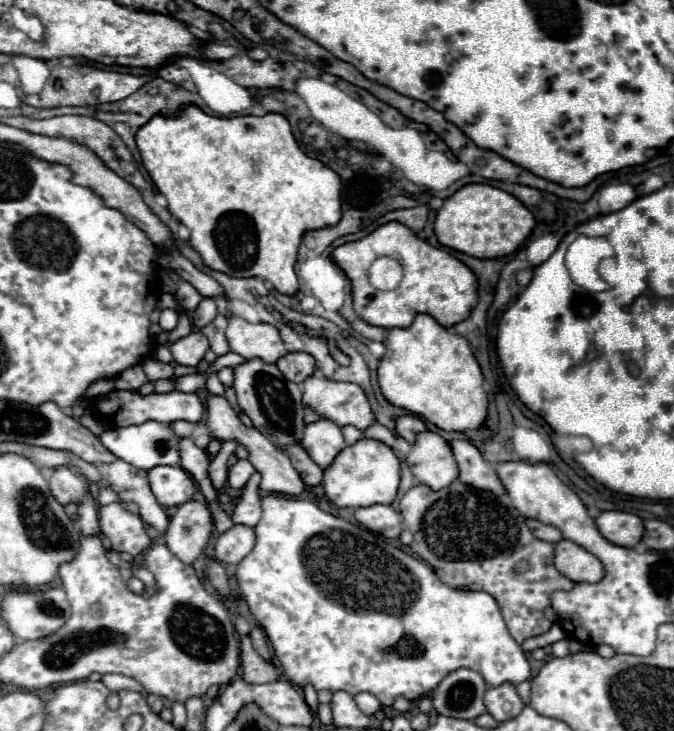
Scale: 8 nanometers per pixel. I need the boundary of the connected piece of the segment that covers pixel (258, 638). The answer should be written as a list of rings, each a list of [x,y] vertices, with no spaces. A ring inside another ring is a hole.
[[[253,627],[251,633],[249,633],[249,637],[253,639],[253,647],[255,647],[255,651],[257,651],[261,657],[271,659],[271,653],[269,653],[269,645],[267,645],[267,637],[265,637],[265,633],[263,633],[259,627]]]

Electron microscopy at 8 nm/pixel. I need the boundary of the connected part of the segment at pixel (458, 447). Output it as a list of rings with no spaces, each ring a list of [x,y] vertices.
[[[467,439],[463,441],[451,441],[451,449],[455,453],[455,461],[459,465],[459,481],[481,489],[481,491],[491,491],[495,495],[505,495],[505,487],[491,463],[483,459],[477,447],[473,447]]]

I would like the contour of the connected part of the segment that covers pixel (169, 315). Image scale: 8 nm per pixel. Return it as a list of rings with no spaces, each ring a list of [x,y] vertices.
[[[165,309],[165,311],[161,311],[159,325],[161,325],[165,331],[171,331],[171,329],[177,325],[177,313],[175,313],[175,311],[171,311],[171,309]]]

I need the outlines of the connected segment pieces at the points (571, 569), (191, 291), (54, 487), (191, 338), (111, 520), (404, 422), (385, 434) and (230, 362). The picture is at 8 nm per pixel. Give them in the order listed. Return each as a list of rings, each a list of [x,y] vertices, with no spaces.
[[[567,539],[555,543],[555,567],[559,569],[559,573],[563,573],[575,583],[577,581],[597,583],[603,579],[601,561],[595,555],[587,553],[577,543]]]
[[[185,281],[179,285],[175,297],[179,299],[179,303],[183,305],[185,311],[195,311],[195,307],[199,305],[199,301],[203,299],[203,297],[199,295],[199,291],[197,291],[191,283],[185,283]]]
[[[55,467],[49,477],[49,489],[61,505],[67,505],[83,499],[87,483],[79,475],[75,475],[69,467]]]
[[[193,331],[171,345],[173,359],[179,365],[187,365],[187,367],[197,367],[207,351],[209,351],[209,341],[201,331]]]
[[[109,503],[99,507],[101,533],[111,541],[113,549],[119,553],[129,553],[133,557],[141,555],[151,547],[151,539],[139,515],[127,511],[121,503]]]
[[[405,415],[405,417],[399,417],[397,421],[397,433],[407,441],[407,443],[415,443],[415,439],[417,439],[417,433],[423,433],[423,431],[427,431],[427,427],[425,427],[425,423],[419,419],[419,417],[415,417],[415,415]]]
[[[379,423],[371,425],[371,429],[365,431],[365,437],[369,437],[369,439],[377,439],[377,441],[383,441],[383,443],[389,445],[389,447],[393,447],[395,441],[397,441],[395,433],[391,433],[387,427],[383,427],[383,425],[379,425]]]
[[[230,351],[227,354],[218,357],[215,362],[213,362],[212,364],[209,365],[208,370],[210,372],[217,373],[222,368],[225,368],[225,367],[233,368],[233,367],[243,363],[243,361],[245,361],[245,359],[243,357]]]

